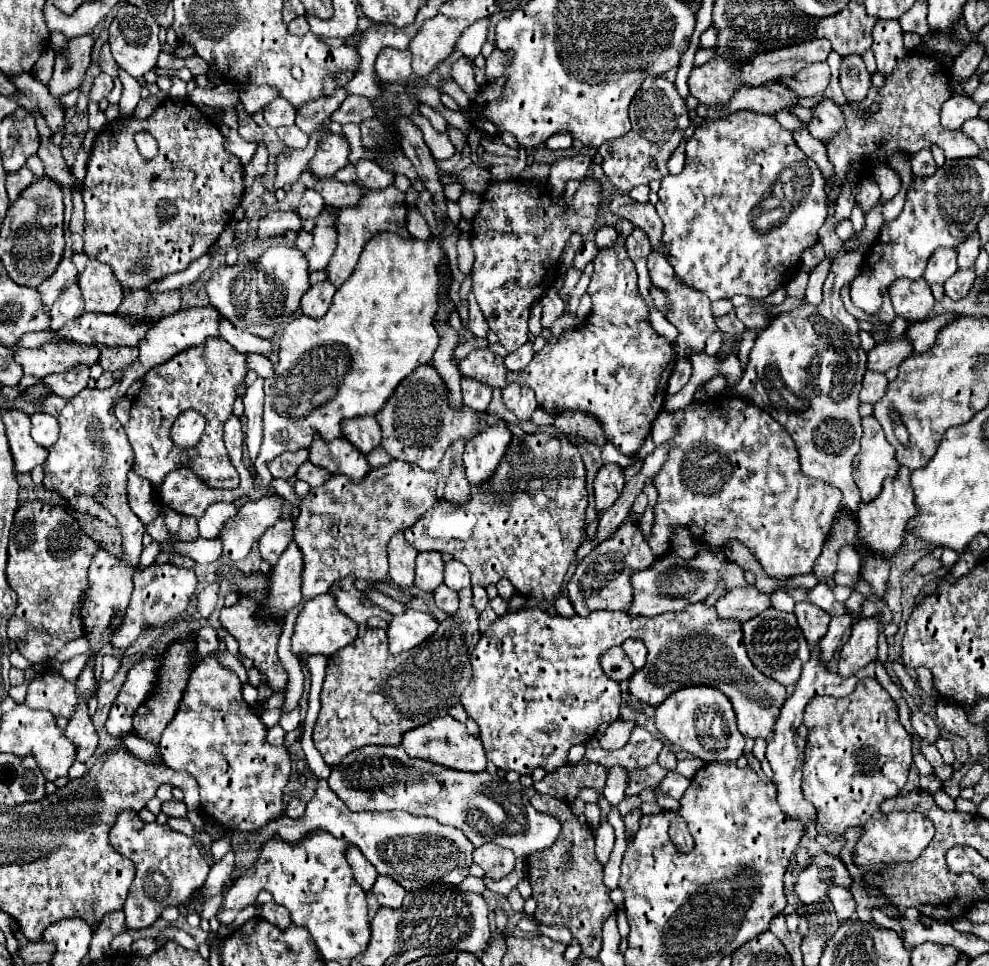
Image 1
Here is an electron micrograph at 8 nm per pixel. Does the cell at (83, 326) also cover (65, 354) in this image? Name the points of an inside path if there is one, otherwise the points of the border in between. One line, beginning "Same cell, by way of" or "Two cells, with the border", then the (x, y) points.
Two cells, with the border (54, 341), (55, 344), (59, 344), (59, 342), (68, 342), (69, 344), (74, 342), (80, 345), (99, 346)

